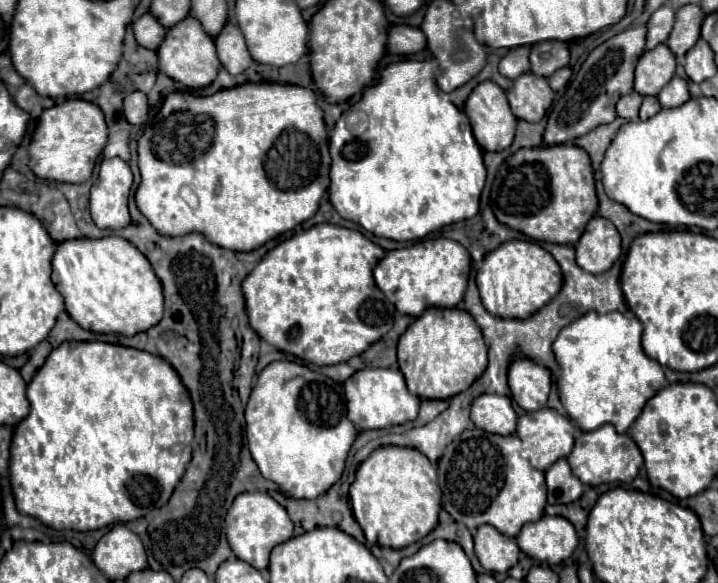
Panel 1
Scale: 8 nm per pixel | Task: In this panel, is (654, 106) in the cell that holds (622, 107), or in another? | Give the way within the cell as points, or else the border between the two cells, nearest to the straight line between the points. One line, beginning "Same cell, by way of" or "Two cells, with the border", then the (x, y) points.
Two cells, with the border (639, 119), (640, 107), (643, 101), (643, 97)

